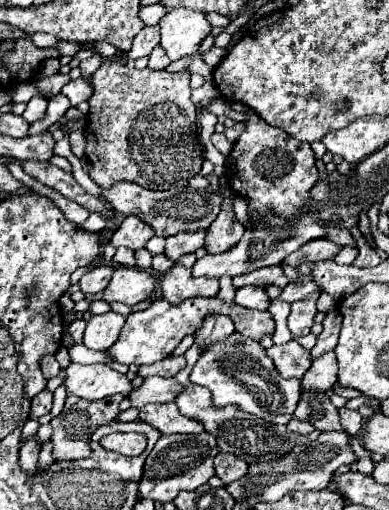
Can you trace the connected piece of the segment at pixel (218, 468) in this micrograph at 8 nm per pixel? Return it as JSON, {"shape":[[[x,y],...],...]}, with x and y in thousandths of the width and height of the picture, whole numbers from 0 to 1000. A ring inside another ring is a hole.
{"shape":[[[563,888],[553,896],[553,931],[573,943],[573,951],[609,943],[635,927],[635,908],[609,900],[594,888]]]}

